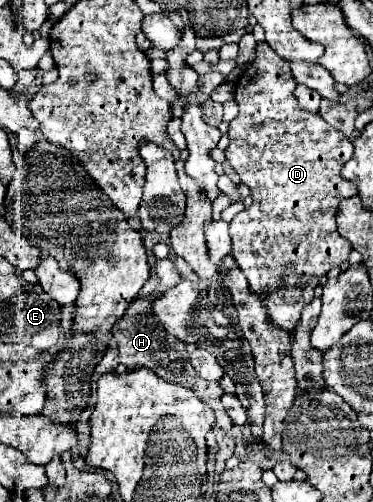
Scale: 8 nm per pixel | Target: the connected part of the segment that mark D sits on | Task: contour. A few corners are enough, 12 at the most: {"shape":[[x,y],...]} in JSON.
{"shape":[[257,44],[235,86],[231,220],[249,290],[289,334],[353,250],[343,132]]}

